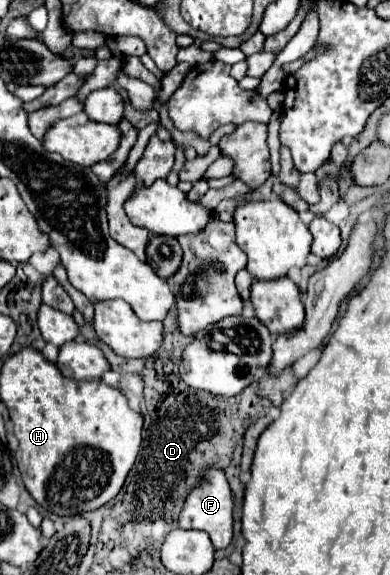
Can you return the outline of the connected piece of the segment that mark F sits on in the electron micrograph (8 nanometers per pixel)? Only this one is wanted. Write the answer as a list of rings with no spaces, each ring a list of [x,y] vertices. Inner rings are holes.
[[[218,467],[208,469],[208,473],[200,481],[200,485],[186,497],[180,517],[178,517],[178,527],[206,531],[206,533],[210,533],[216,549],[226,549],[232,541],[232,525],[234,525],[234,501],[232,501],[232,493],[228,487],[228,479],[222,469],[218,469]]]

